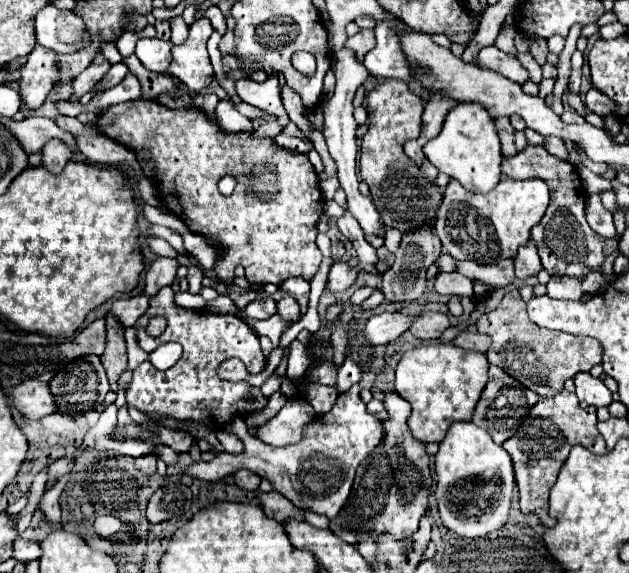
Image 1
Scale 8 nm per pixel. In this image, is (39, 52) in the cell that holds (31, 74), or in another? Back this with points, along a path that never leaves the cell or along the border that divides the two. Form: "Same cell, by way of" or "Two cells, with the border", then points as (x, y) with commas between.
Same cell, by way of (32, 64)

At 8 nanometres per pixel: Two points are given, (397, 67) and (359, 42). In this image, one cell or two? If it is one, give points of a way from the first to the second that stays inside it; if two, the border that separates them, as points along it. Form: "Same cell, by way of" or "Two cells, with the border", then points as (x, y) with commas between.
Two cells, with the border (363, 62), (366, 53), (368, 53), (368, 51), (371, 51), (376, 46), (374, 29)

